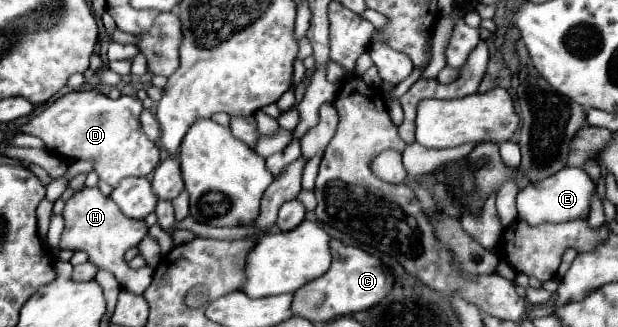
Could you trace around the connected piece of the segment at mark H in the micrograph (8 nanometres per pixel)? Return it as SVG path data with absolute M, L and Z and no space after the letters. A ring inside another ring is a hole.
M84 188L76 192L64 206L64 234L59 243L59 249L84 250L88 254L88 260L94 262L100 270L108 270L114 274L118 284L134 294L144 294L146 288L152 282L154 270L140 268L132 270L124 262L124 252L132 246L138 246L138 242L146 236L146 222L144 220L130 220L126 218L114 202L104 196L98 188Z

